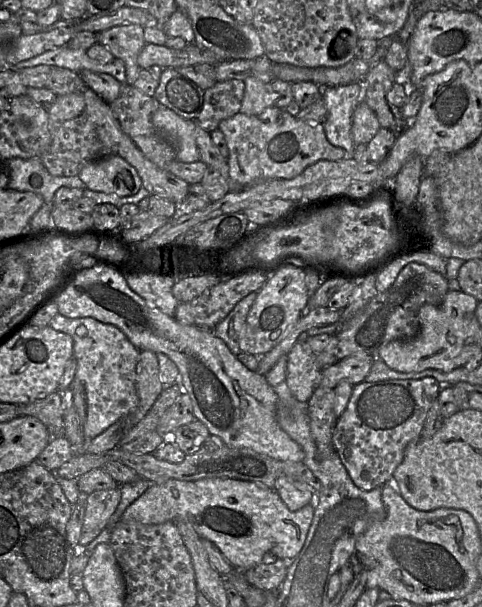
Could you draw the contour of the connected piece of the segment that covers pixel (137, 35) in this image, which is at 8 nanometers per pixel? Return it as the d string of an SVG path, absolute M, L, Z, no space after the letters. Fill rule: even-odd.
M137 24L115 26L97 34L97 42L105 46L126 68L126 83L134 86L141 68L138 56L145 45L144 27Z

